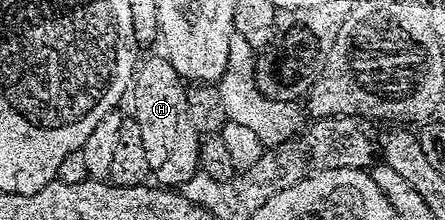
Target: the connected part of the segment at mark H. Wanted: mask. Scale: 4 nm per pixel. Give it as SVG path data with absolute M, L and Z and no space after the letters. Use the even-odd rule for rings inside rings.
M165 56L142 59L133 75L135 112L148 160L150 177L163 188L182 188L199 167L201 134L191 123L187 105L188 87Z

